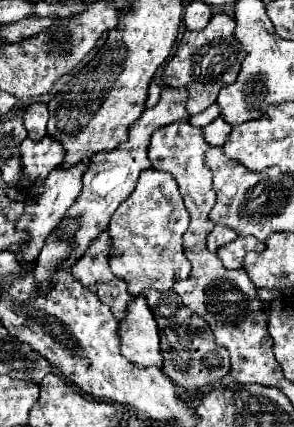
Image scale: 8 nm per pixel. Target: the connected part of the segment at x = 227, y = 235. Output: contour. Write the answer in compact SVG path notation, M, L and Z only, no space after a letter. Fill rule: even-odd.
M215 225L213 231L211 231L209 237L207 237L207 247L209 247L211 253L215 253L221 245L227 245L227 243L231 243L231 241L235 241L235 239L237 239L235 231L231 231L231 229L223 227L223 225Z

